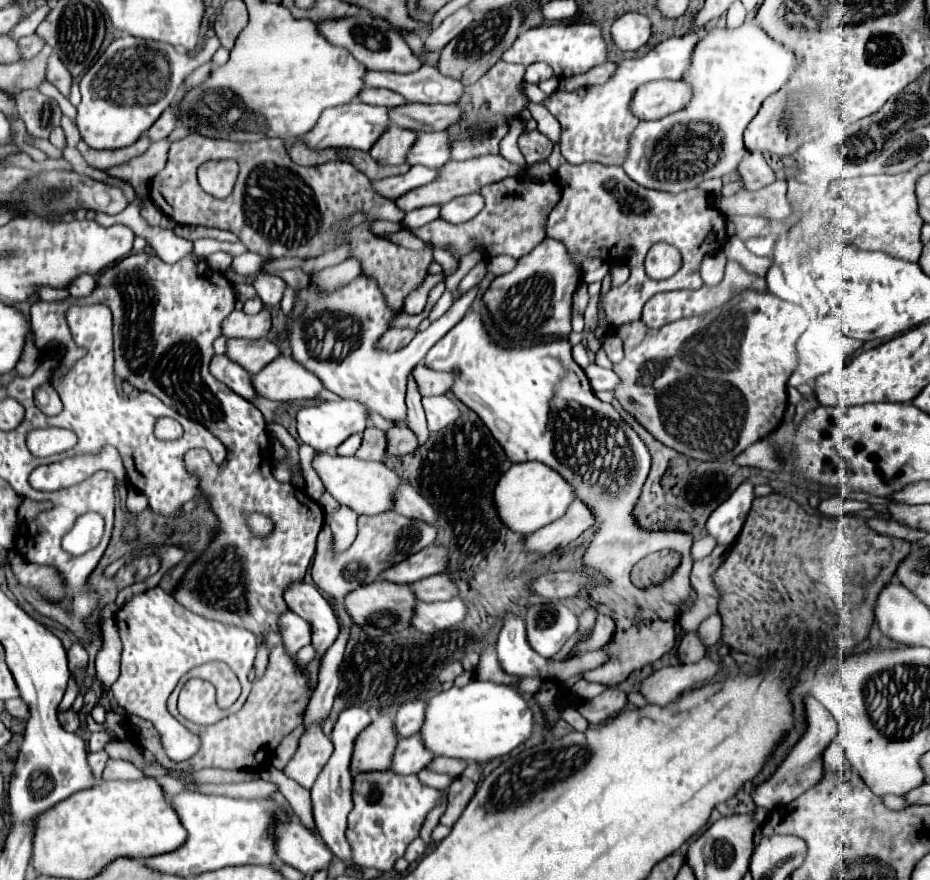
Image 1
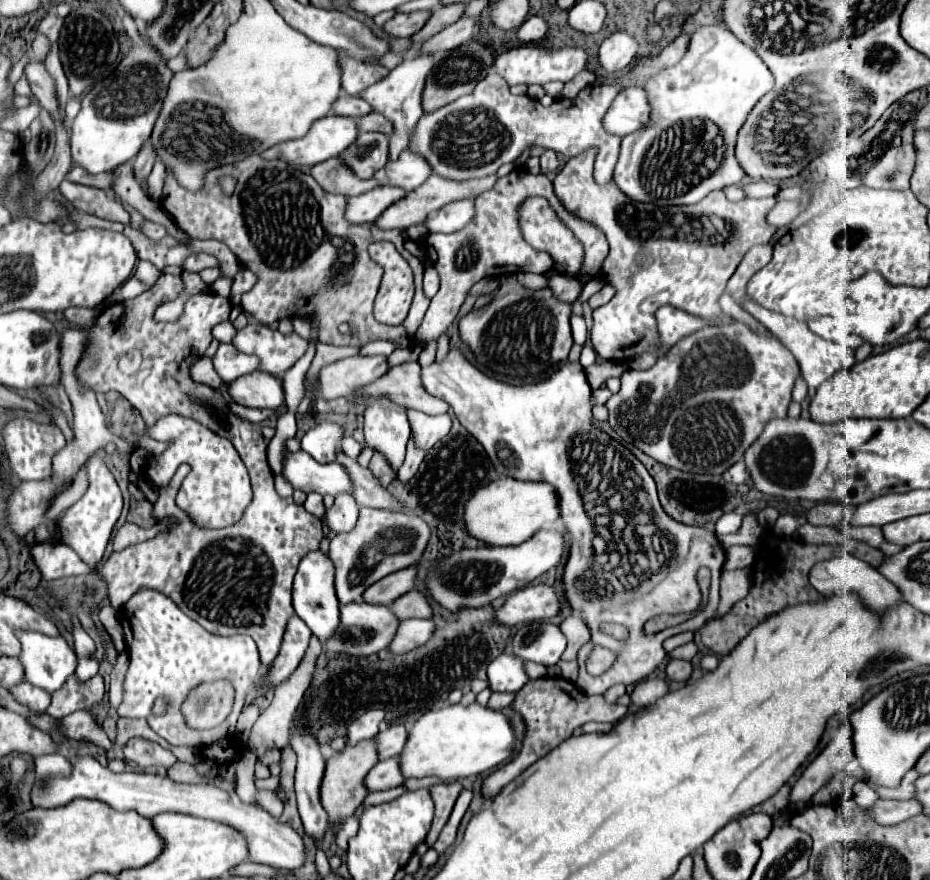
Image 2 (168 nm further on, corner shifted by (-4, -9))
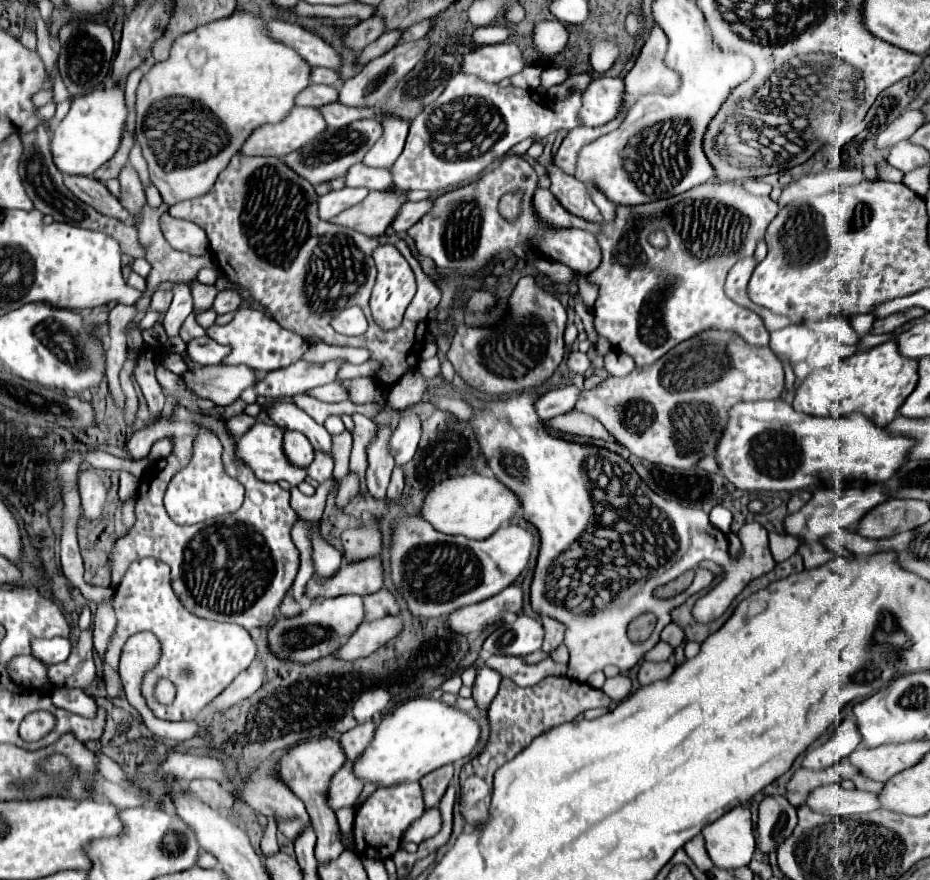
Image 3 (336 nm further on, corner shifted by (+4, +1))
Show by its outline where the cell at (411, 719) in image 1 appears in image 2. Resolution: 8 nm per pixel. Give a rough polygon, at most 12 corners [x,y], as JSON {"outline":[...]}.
{"outline":[[392,724],[376,734],[378,760],[398,756],[406,726]]}

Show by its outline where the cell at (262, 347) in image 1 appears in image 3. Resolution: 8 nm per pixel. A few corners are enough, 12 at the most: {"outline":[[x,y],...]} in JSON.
{"outline":[[202,336],[188,342],[186,354],[202,366],[216,366],[230,348]]}

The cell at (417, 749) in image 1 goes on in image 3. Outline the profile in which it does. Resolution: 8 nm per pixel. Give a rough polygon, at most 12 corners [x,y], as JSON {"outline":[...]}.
{"outline":[[346,762],[330,780],[328,804],[338,810],[356,804],[364,780]]}

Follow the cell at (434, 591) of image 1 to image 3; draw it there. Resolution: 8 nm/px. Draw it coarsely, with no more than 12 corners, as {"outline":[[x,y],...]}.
{"outline":[[382,588],[364,596],[366,620],[398,614],[396,594]]}

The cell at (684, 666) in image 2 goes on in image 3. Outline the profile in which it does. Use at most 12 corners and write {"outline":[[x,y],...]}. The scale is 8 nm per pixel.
{"outline":[[644,662],[638,672],[642,686],[674,672],[670,662]]}

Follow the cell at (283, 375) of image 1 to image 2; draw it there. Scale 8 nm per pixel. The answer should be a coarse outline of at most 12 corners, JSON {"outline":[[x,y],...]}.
{"outline":[[250,372],[228,384],[234,402],[278,408],[282,382]]}

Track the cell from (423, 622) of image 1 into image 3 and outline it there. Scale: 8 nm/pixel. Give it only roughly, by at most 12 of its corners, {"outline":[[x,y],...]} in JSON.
{"outline":[[402,616],[364,622],[336,654],[370,656],[398,636]]}

